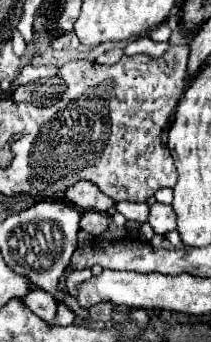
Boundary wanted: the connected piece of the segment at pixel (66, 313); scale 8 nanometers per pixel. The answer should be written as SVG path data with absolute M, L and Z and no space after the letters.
M61 302L59 310L57 310L57 318L49 326L69 326L69 324L73 324L73 320L75 320L73 310Z

